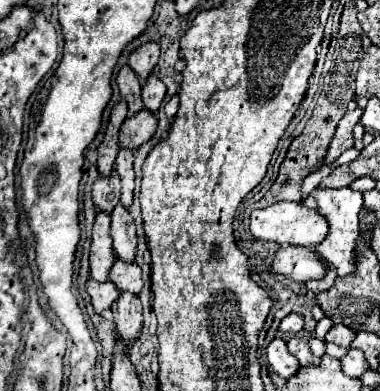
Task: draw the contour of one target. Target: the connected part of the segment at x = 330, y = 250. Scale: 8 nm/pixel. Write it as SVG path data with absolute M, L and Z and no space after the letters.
M340 188L340 190L314 190L310 196L318 202L318 212L330 224L330 234L326 236L326 240L322 244L316 246L316 252L338 270L338 276L348 276L348 274L356 272L356 242L360 236L358 212L364 202L362 192L356 192L350 188Z

